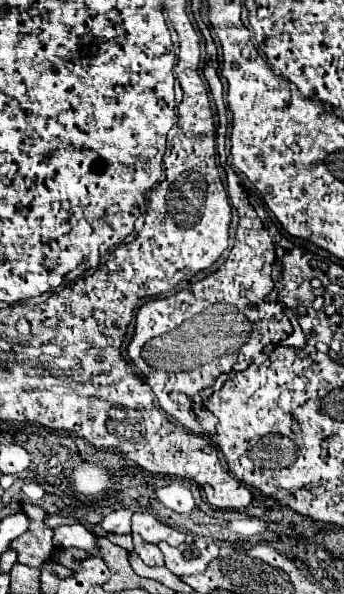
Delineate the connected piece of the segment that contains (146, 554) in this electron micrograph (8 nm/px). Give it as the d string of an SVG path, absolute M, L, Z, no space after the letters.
M132 534L132 538L134 538L134 552L138 552L138 556L144 560L144 564L148 564L148 566L164 566L162 552L160 552L160 548L156 544L146 542L138 534Z

